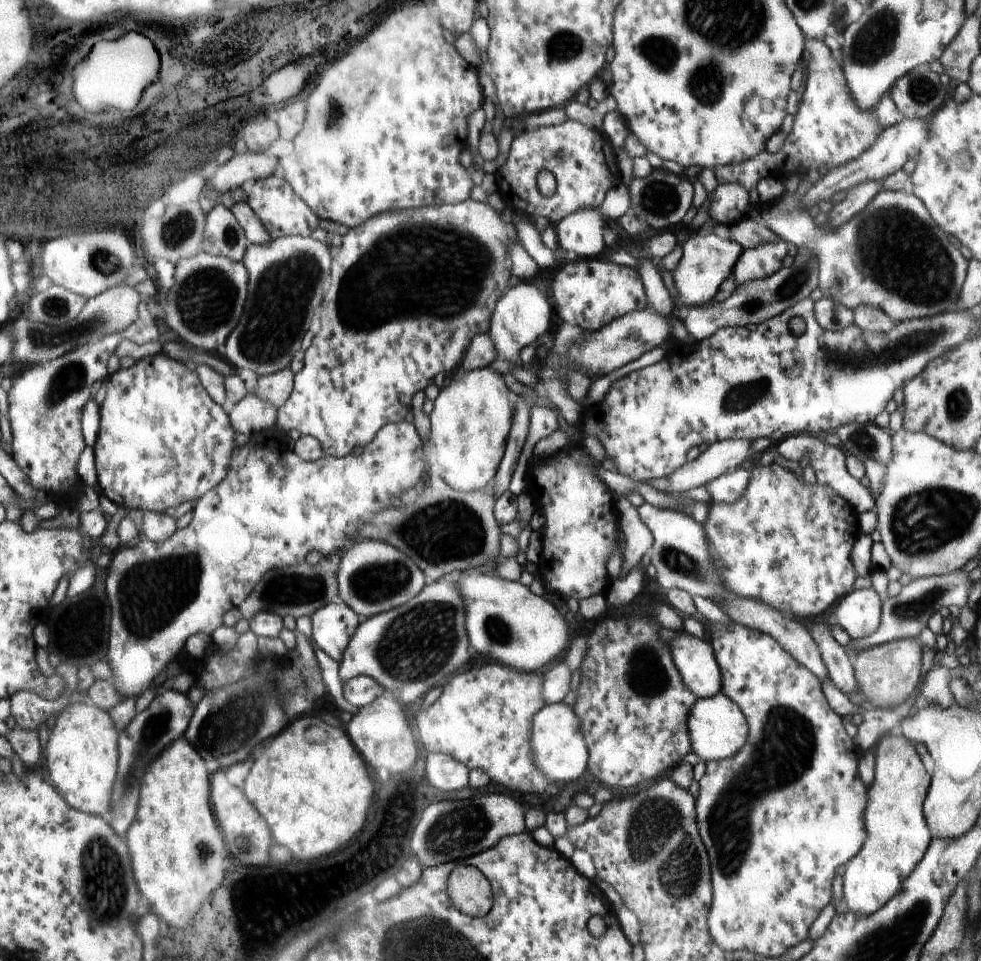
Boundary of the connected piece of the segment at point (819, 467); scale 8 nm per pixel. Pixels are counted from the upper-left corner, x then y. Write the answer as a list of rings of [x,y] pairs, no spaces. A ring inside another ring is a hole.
[[[818,444],[816,452],[810,452],[809,462],[814,468],[816,482],[828,484],[838,496],[850,501],[859,514],[874,509],[874,497],[870,494],[870,489],[862,486],[846,470],[848,461],[840,446],[836,448],[829,444]]]

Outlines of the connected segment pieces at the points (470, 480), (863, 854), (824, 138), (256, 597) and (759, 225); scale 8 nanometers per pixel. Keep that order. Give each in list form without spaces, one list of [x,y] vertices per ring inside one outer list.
[[[489,367],[470,372],[459,369],[451,379],[433,400],[430,438],[442,466],[442,480],[454,490],[474,492],[484,488],[500,468],[513,424],[512,406],[508,388],[502,382],[504,376]]]
[[[899,731],[884,734],[878,744],[874,756],[874,782],[869,790],[869,807],[865,810],[866,840],[861,851],[846,866],[843,875],[843,895],[848,906],[854,914],[870,916],[881,910],[898,892],[902,891],[902,884],[908,876],[912,875],[914,868],[918,867],[925,856],[930,840],[928,824],[924,816],[925,799],[928,798],[930,776],[926,774],[914,744],[902,736]]]
[[[805,39],[806,59],[808,61],[807,79],[798,113],[795,115],[792,131],[786,136],[780,152],[760,152],[754,158],[728,164],[726,168],[716,168],[718,184],[740,184],[748,192],[756,189],[760,180],[771,177],[784,181],[790,174],[804,176],[810,170],[819,170],[822,165],[828,168],[844,166],[864,156],[868,148],[882,136],[886,128],[878,124],[871,110],[862,110],[850,96],[846,86],[846,76],[842,70],[838,54],[834,54],[824,42]]]
[[[347,545],[343,550],[332,552],[328,556],[322,555],[318,566],[310,566],[304,561],[294,564],[294,566],[275,568],[273,571],[266,572],[261,582],[253,588],[252,594],[239,607],[241,616],[250,619],[258,611],[268,611],[274,612],[282,618],[288,614],[295,619],[300,616],[310,617],[318,611],[318,608],[340,600],[338,596],[338,568],[340,568],[343,552],[350,546]]]
[[[744,218],[732,226],[730,230],[730,239],[736,240],[744,249],[753,249],[762,246],[762,244],[772,244],[780,240],[780,236],[772,232],[761,221]]]

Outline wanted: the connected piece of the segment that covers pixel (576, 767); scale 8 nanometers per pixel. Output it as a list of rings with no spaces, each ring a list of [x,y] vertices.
[[[564,702],[545,705],[534,715],[532,748],[534,748],[534,764],[552,782],[572,782],[572,780],[580,778],[580,774],[584,774],[584,770],[586,770],[589,747],[582,733],[581,721],[578,720],[574,708]]]

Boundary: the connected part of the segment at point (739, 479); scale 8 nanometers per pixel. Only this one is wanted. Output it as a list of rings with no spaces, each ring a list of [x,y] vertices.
[[[740,466],[734,472],[727,472],[724,476],[712,480],[705,488],[714,503],[734,504],[744,496],[748,482],[750,482],[749,471]]]

